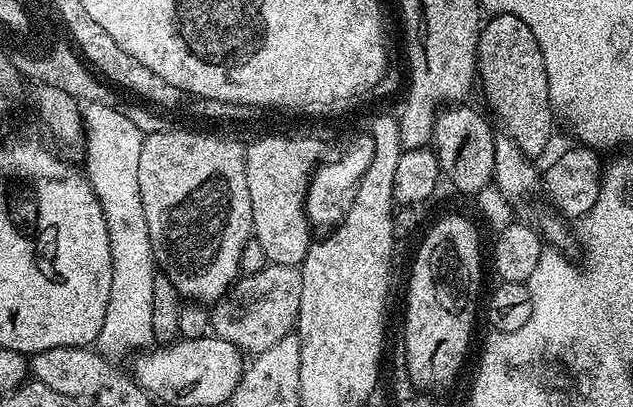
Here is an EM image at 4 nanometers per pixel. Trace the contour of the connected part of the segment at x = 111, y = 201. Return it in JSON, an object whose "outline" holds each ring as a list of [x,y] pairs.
{"outline":[[[88,99],[80,104],[86,153],[83,172],[103,207],[113,260],[111,299],[107,299],[107,315],[95,345],[104,356],[117,359],[132,349],[145,351],[154,344],[151,291],[158,270],[151,251],[151,235],[147,235],[143,199],[139,195],[139,151],[143,151],[146,134],[141,133],[140,127],[127,114],[105,101]]]}

